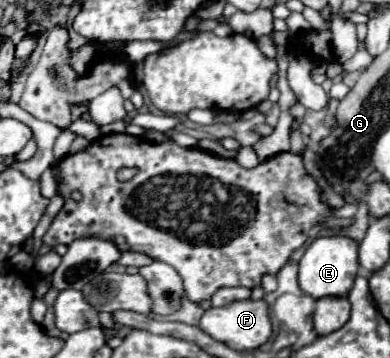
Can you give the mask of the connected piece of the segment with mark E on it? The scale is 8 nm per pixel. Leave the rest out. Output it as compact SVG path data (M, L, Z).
M331 234L331 236L319 236L315 238L301 262L299 262L299 286L303 292L311 294L313 298L323 298L323 296L345 296L353 280L359 272L359 258L357 258L357 248L359 244L349 238L347 234Z

